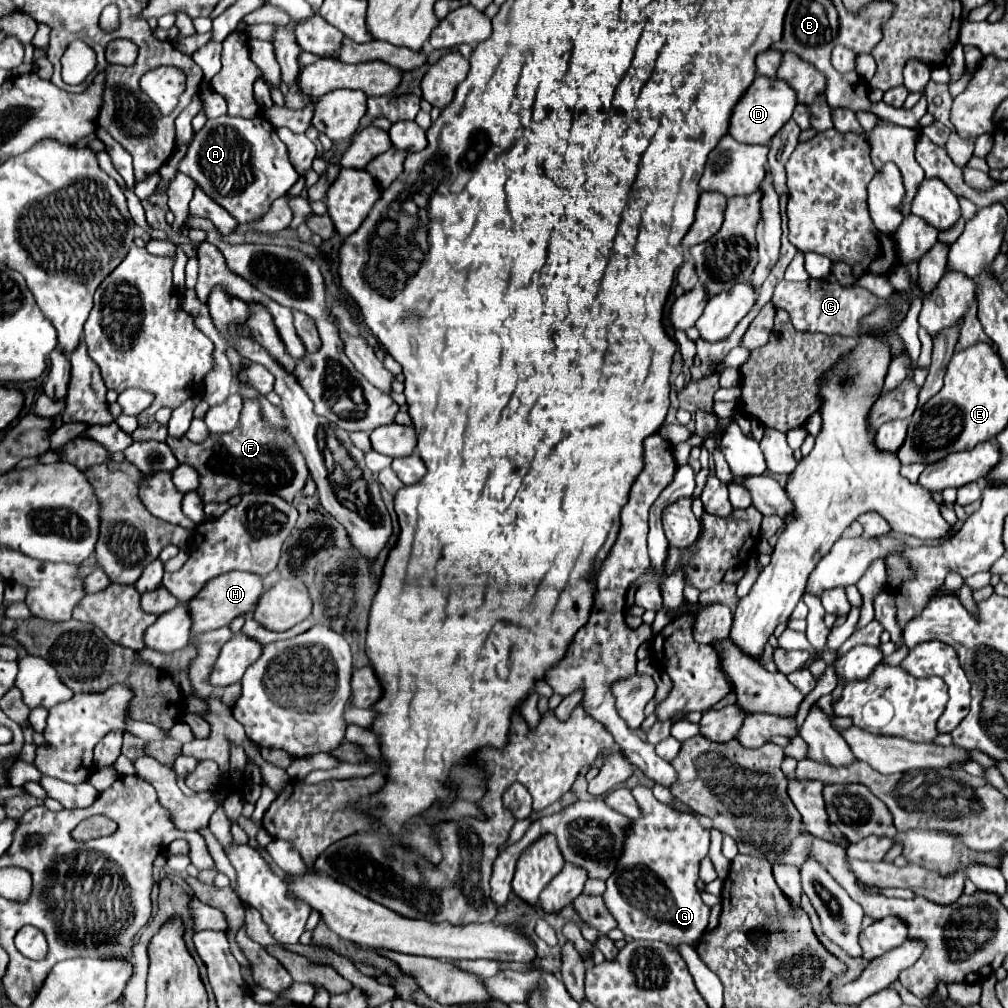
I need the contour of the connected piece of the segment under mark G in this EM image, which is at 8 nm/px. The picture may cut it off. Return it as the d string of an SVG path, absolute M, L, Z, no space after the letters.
M635 787L633 797L637 797L643 817L637 819L627 833L623 855L607 879L603 899L625 937L663 941L673 947L683 943L693 947L705 933L711 911L701 901L695 885L699 879L699 863L709 849L709 829L693 815L673 811L659 803L649 787Z

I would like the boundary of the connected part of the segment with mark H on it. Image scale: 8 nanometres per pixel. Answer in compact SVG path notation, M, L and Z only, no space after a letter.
M231 571L231 573L211 579L195 599L185 603L193 615L191 633L207 633L219 627L227 627L235 617L253 615L261 595L263 595L263 579L245 571Z

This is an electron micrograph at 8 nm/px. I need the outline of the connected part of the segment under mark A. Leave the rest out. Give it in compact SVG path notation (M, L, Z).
M221 115L219 119L209 119L193 137L191 149L181 159L179 169L239 223L259 221L271 203L283 197L299 179L299 173L289 163L285 143L265 117L237 119Z

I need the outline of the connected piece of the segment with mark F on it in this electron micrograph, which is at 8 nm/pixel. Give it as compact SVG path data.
M243 403L239 423L229 433L209 433L201 443L193 443L187 437L167 437L165 443L171 447L179 463L187 463L199 471L197 493L203 503L221 503L247 491L271 491L285 501L291 501L309 477L305 457L293 435L289 435L289 429L277 431L275 427L269 427L269 423L261 419L261 407L257 407L257 403Z

